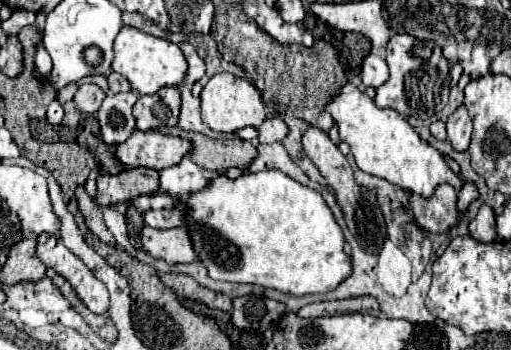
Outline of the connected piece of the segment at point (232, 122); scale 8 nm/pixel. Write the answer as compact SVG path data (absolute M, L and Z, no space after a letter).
M230 72L212 76L208 80L208 84L202 88L200 100L202 100L202 120L208 128L212 128L216 132L232 134L246 126L260 126L266 120L264 102L262 102L258 88L252 82L248 82L246 78L238 78Z

